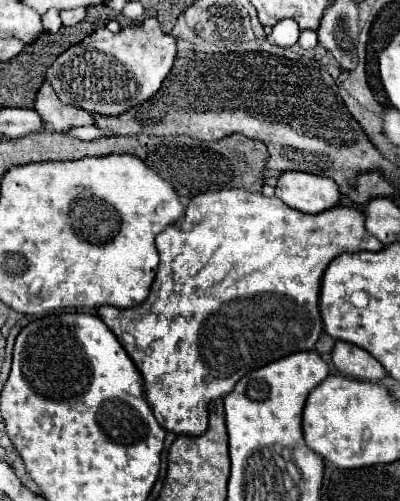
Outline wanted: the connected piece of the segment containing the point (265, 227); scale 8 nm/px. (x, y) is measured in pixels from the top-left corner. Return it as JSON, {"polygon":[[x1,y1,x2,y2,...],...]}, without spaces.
{"polygon":[[227,188,227,190,217,190,217,192,209,192,209,194,197,194,191,198,189,206,185,208,185,214,179,222,167,226,159,236,157,236,157,250,159,250,159,270,155,276,155,282,151,286,151,292,147,296,147,300,139,306,133,308,115,308,115,306,101,306,97,310,99,318,111,328,111,332,119,338,125,340,125,334,129,334,133,338,131,344,123,342,123,348,127,350,127,354,131,356,131,360,137,364,137,368,143,374,145,380,145,398,153,408,153,414,157,418,157,422,167,430,167,432,175,432,175,434,203,434,207,430,207,404,213,398,223,398,225,394,229,394,235,384,239,382,239,378,243,378,247,372,261,368,273,360,279,360,283,356,289,356,293,352,301,352,301,350,313,350,319,334,323,332,323,322,321,322,321,312,319,312,319,290,321,290,321,278,323,272,327,270,329,262,345,252,349,254,357,254,357,252,365,252,365,250,381,250,383,244,371,236,365,230,365,218,363,212,349,208,349,206,337,206,331,208,327,212,321,214,303,214,299,210,289,208,283,200,279,200,277,196,267,198,263,194,253,194,249,190,243,188]]}

